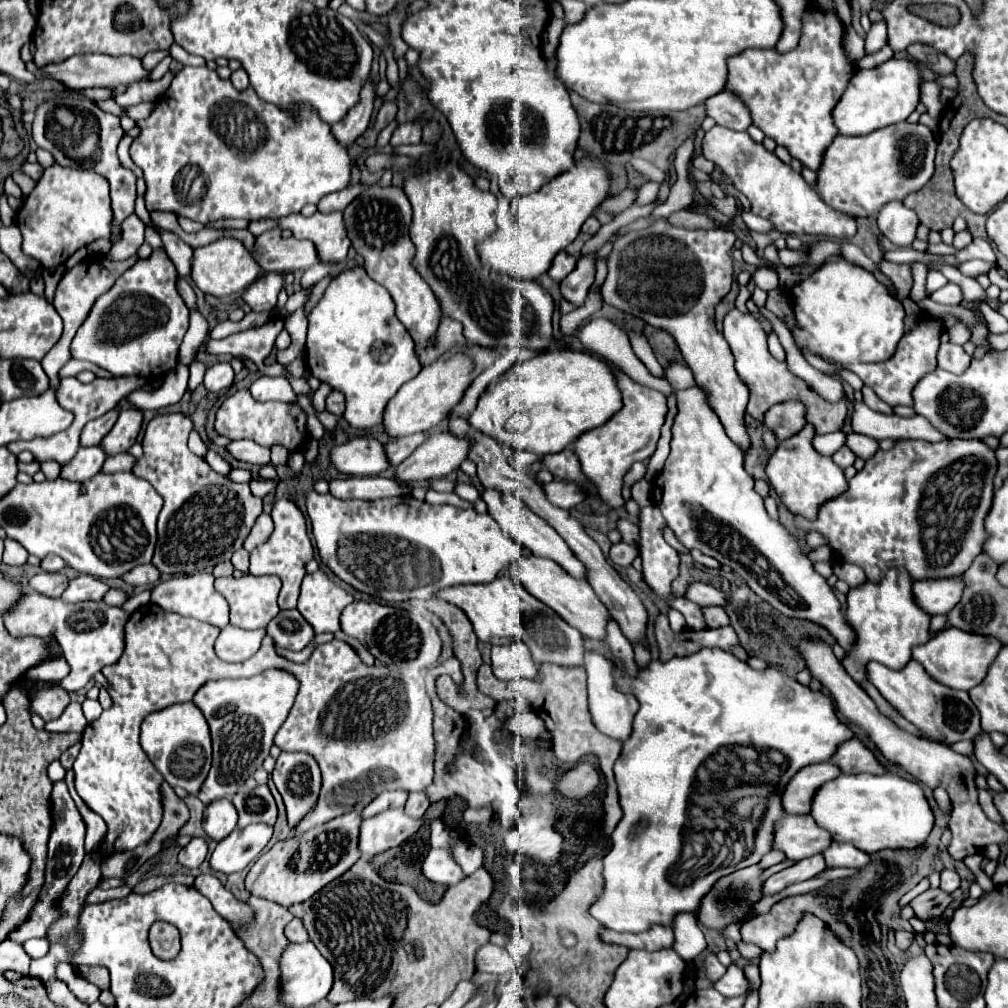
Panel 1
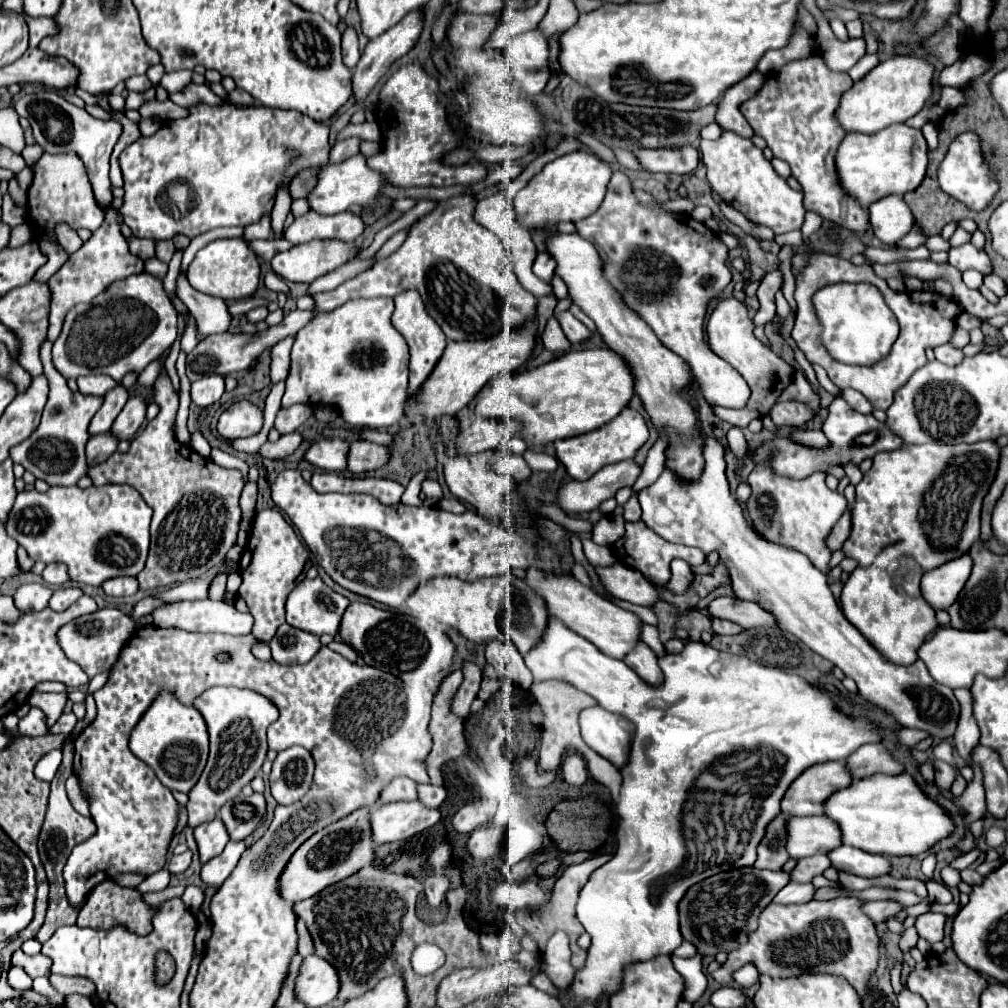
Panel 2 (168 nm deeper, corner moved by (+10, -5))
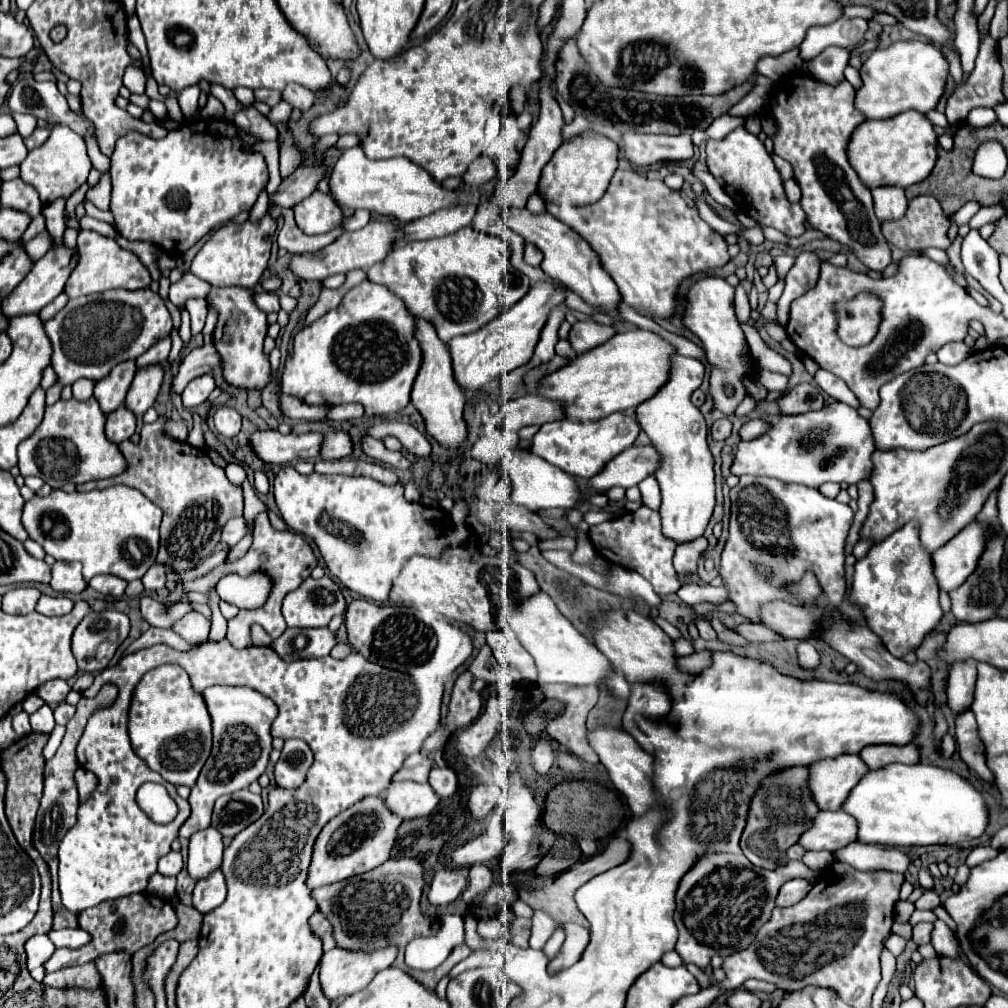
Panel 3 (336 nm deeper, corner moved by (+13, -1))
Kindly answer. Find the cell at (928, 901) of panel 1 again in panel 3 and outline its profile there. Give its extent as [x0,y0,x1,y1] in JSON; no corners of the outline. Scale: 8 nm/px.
[932,920,958,958]

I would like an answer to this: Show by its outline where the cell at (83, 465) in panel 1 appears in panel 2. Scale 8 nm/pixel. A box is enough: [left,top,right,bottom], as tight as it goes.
[85,434,117,466]

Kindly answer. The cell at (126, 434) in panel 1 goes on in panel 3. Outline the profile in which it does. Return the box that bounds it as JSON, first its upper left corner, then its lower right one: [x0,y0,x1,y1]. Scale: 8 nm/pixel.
[126,364,164,416]

